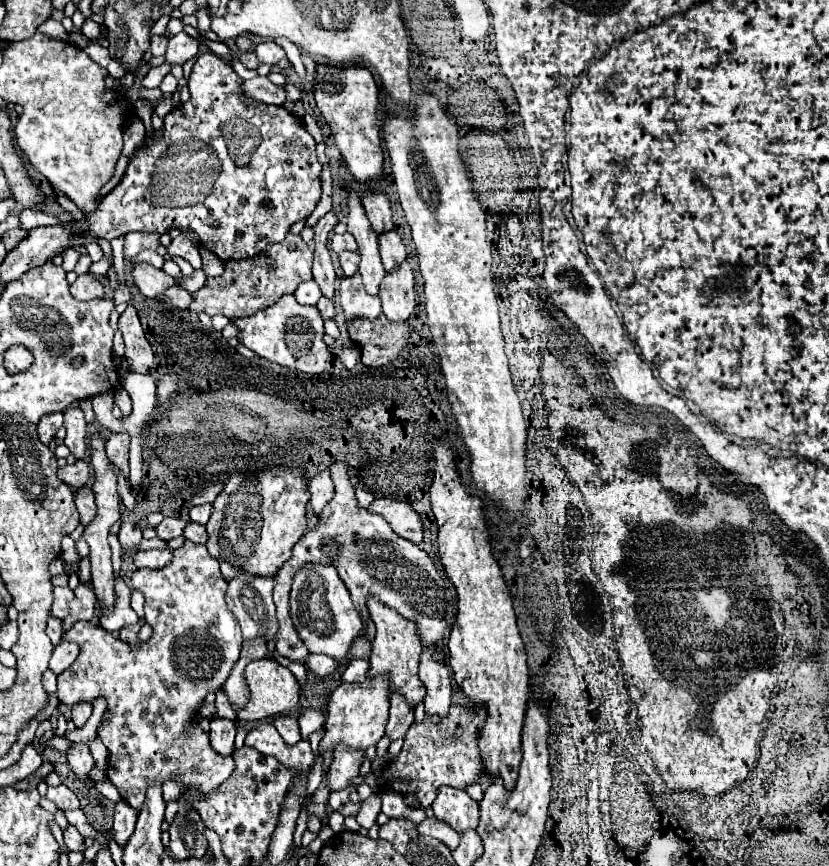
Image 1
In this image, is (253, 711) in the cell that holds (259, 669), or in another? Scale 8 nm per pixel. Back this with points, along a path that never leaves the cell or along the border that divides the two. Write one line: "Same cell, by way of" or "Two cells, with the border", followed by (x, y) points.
Same cell, by way of (264, 690)

